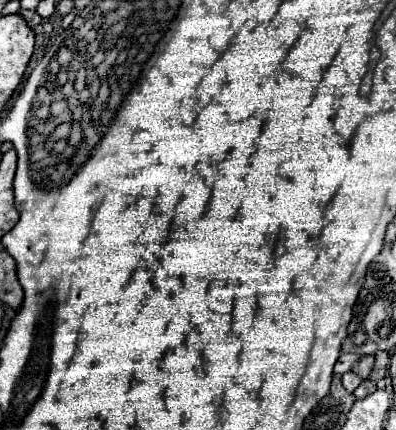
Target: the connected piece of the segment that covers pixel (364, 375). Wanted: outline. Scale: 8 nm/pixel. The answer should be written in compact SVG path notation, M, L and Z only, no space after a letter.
M367 355L367 357L361 357L355 365L353 365L353 373L355 375L359 375L363 381L367 381L369 379L369 375L371 375L371 371L373 371L373 355Z

